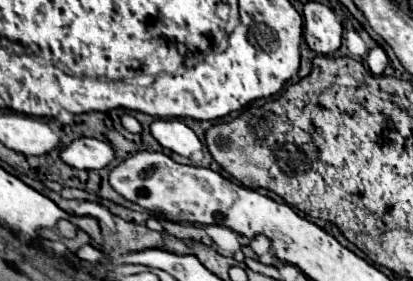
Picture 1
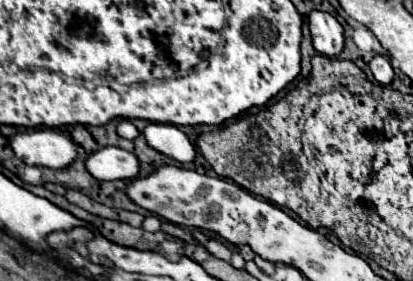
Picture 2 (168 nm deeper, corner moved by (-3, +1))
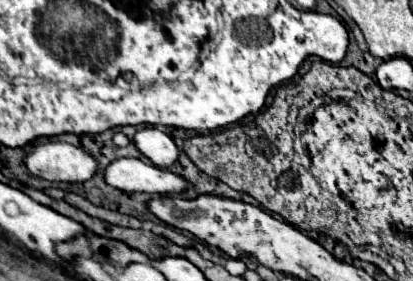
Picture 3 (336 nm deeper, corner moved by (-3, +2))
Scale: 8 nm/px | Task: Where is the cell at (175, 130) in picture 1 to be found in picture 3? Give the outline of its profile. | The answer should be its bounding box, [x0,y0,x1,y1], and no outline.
[133,128,179,168]

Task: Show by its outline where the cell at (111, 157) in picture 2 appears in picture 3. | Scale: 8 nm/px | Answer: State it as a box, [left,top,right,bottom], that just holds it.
[105,158,191,194]

